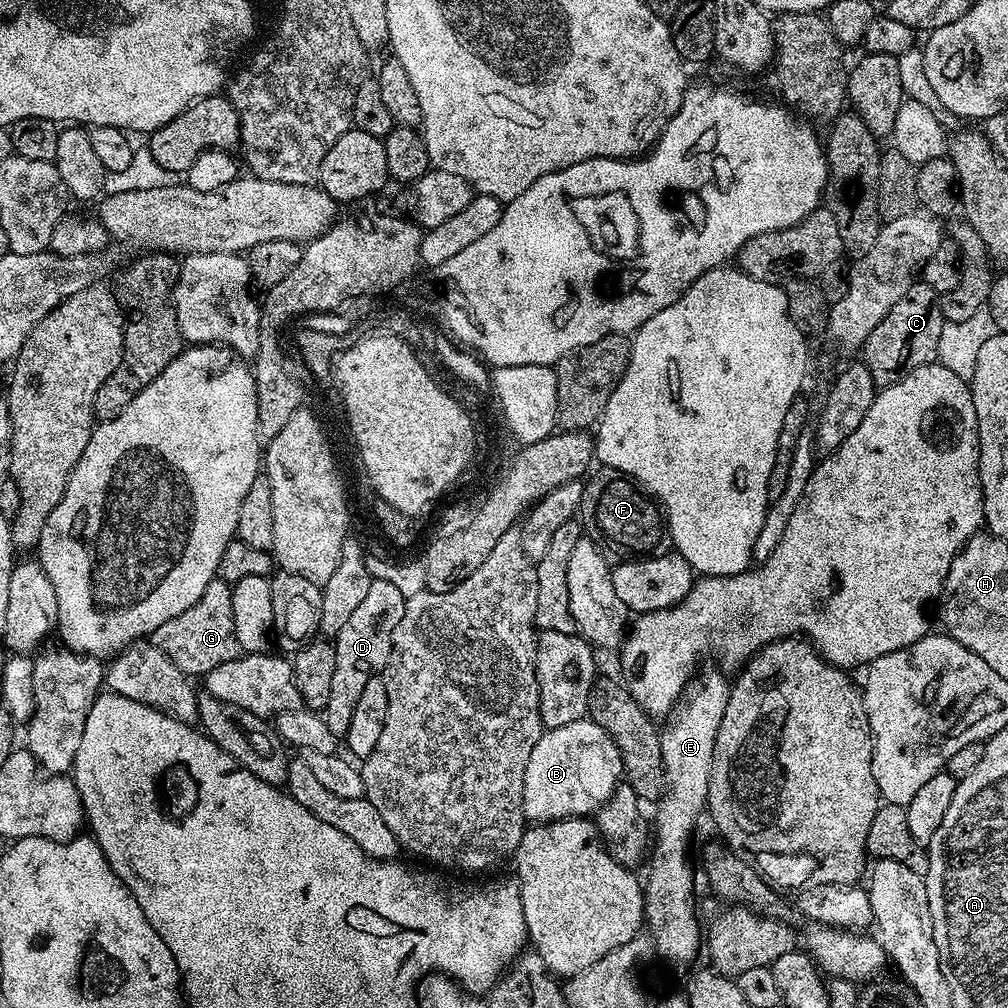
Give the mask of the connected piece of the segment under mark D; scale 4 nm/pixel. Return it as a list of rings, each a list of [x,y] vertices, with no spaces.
[[[373,579],[364,600],[354,609],[354,614],[350,614],[346,626],[342,626],[340,633],[334,637],[334,679],[330,682],[330,699],[322,709],[322,715],[330,734],[337,738],[343,738],[350,730],[350,718],[354,714],[354,706],[358,706],[358,698],[366,682],[370,682],[374,674],[384,671],[394,630],[404,613],[405,599],[398,586]]]

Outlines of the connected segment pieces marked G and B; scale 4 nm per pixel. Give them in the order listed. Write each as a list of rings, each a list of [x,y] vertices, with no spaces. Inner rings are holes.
[[[219,578],[212,580],[210,586],[206,586],[202,598],[198,598],[198,602],[190,606],[190,610],[182,610],[182,614],[178,614],[178,618],[170,618],[170,622],[162,622],[162,626],[158,626],[158,630],[152,633],[150,640],[151,643],[158,645],[162,654],[166,654],[166,658],[170,658],[170,662],[174,662],[174,666],[178,666],[178,670],[182,670],[189,678],[203,678],[210,670],[214,670],[214,666],[222,666],[222,662],[230,662],[241,656],[238,638],[234,634],[232,585]]]
[[[585,718],[566,722],[566,726],[549,728],[541,732],[534,750],[530,750],[530,762],[526,762],[524,771],[524,818],[528,822],[547,822],[550,820],[566,820],[569,816],[591,817],[597,809],[609,800],[614,790],[619,788],[624,776],[624,763],[622,754],[592,719]]]

